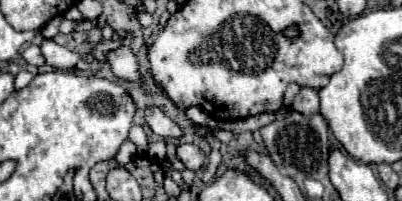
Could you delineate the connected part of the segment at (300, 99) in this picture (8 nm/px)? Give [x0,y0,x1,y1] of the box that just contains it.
[292,88,320,116]

